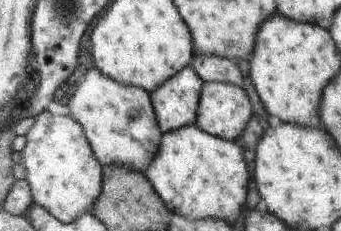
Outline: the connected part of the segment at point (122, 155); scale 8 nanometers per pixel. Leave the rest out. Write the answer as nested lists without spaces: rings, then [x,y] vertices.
[[[94,67],[84,74],[67,106],[70,118],[81,124],[99,163],[104,167],[125,166],[129,170],[145,173],[151,158],[157,154],[155,150],[159,148],[162,134],[145,90],[115,82]]]

